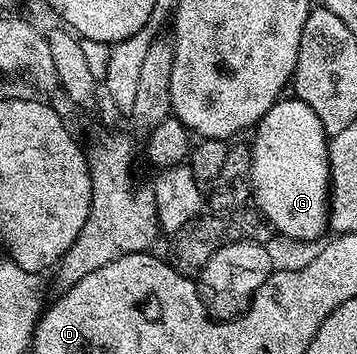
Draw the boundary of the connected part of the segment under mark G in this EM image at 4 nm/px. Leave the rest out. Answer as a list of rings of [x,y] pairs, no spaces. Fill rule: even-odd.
[[[281,99],[255,126],[252,151],[252,196],[255,208],[277,234],[296,240],[323,238],[329,228],[329,134],[306,103]]]

